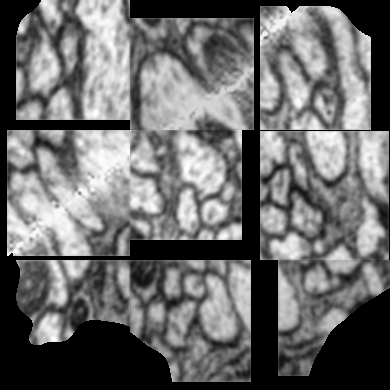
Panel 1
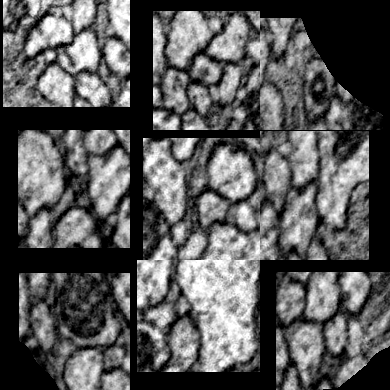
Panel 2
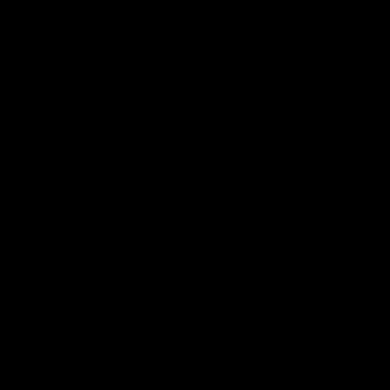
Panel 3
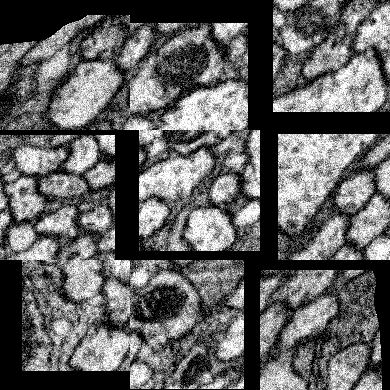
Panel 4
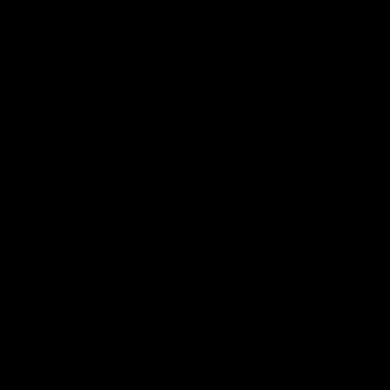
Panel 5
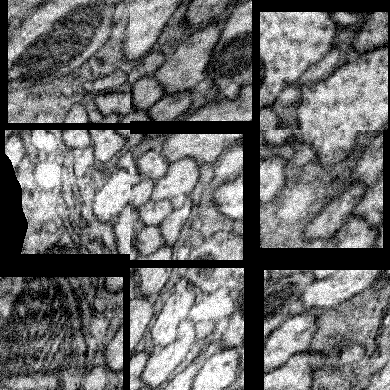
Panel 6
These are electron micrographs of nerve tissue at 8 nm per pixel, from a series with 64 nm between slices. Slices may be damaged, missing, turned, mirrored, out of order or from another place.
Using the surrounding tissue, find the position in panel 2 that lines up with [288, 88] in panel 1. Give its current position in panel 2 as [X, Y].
[46, 225]

